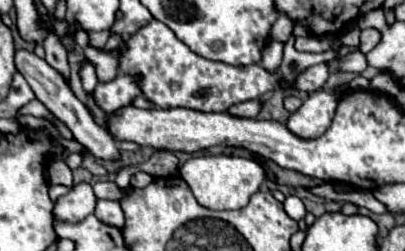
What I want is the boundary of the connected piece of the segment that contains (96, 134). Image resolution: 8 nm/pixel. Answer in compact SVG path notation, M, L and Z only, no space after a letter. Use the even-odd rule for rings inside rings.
M18 50L18 52L16 52L16 70L26 78L26 82L28 82L30 88L34 90L36 98L38 98L60 122L64 122L64 124L70 128L70 132L74 134L74 138L76 138L80 144L84 144L90 154L94 154L96 158L104 158L104 160L116 160L116 158L118 158L118 146L116 146L114 138L108 136L108 132L92 120L92 116L90 116L90 112L86 110L86 106L74 96L74 92L70 90L70 86L66 84L66 80L64 80L46 60L38 58L36 54L32 54L32 52L28 52L28 50Z

